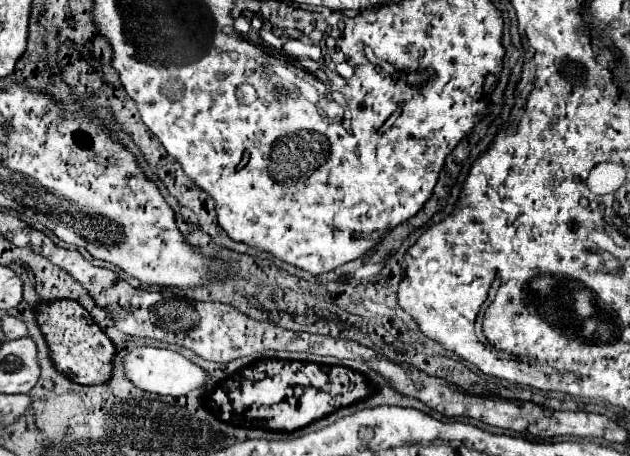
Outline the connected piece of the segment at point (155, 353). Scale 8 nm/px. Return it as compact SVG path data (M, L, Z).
M137 347L123 357L123 367L125 367L125 377L137 389L143 389L147 393L157 393L157 395L171 395L171 397L181 397L193 389L205 387L209 379L203 369L199 369L195 363L191 363L189 359L185 359L183 355L171 349Z

